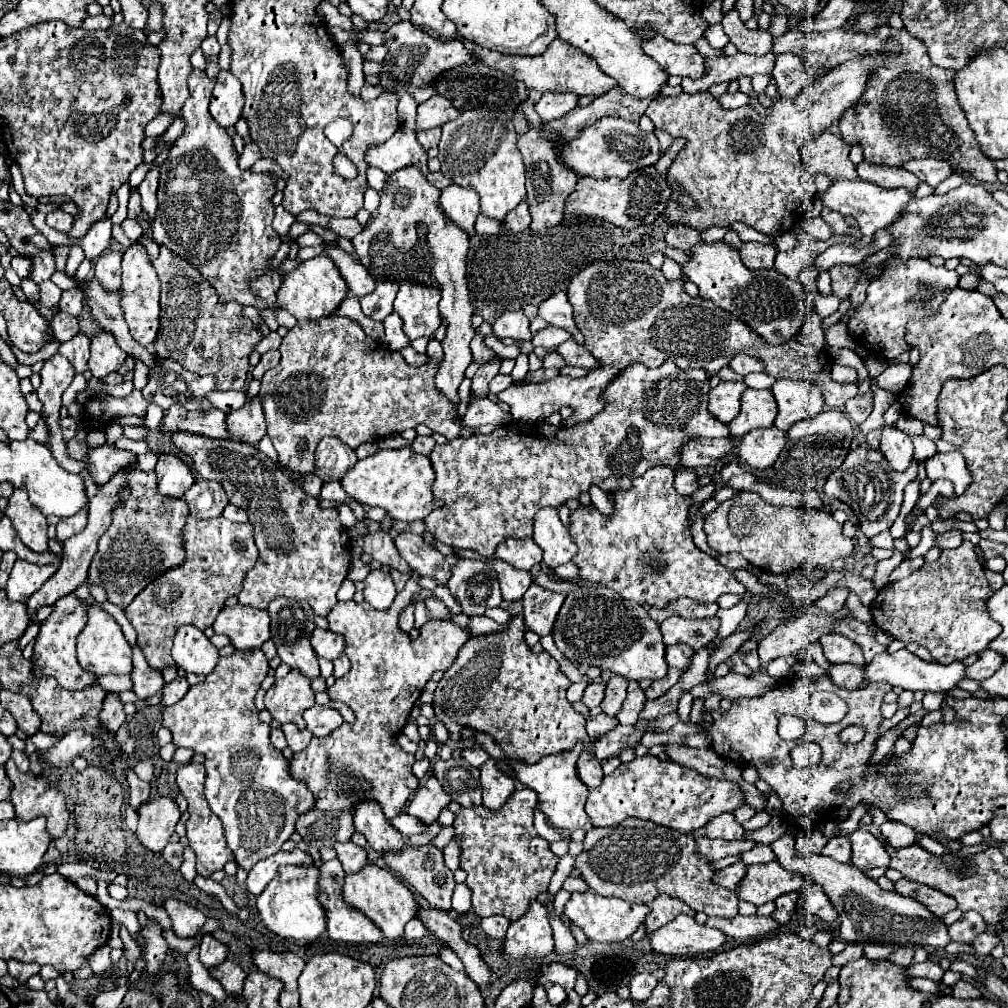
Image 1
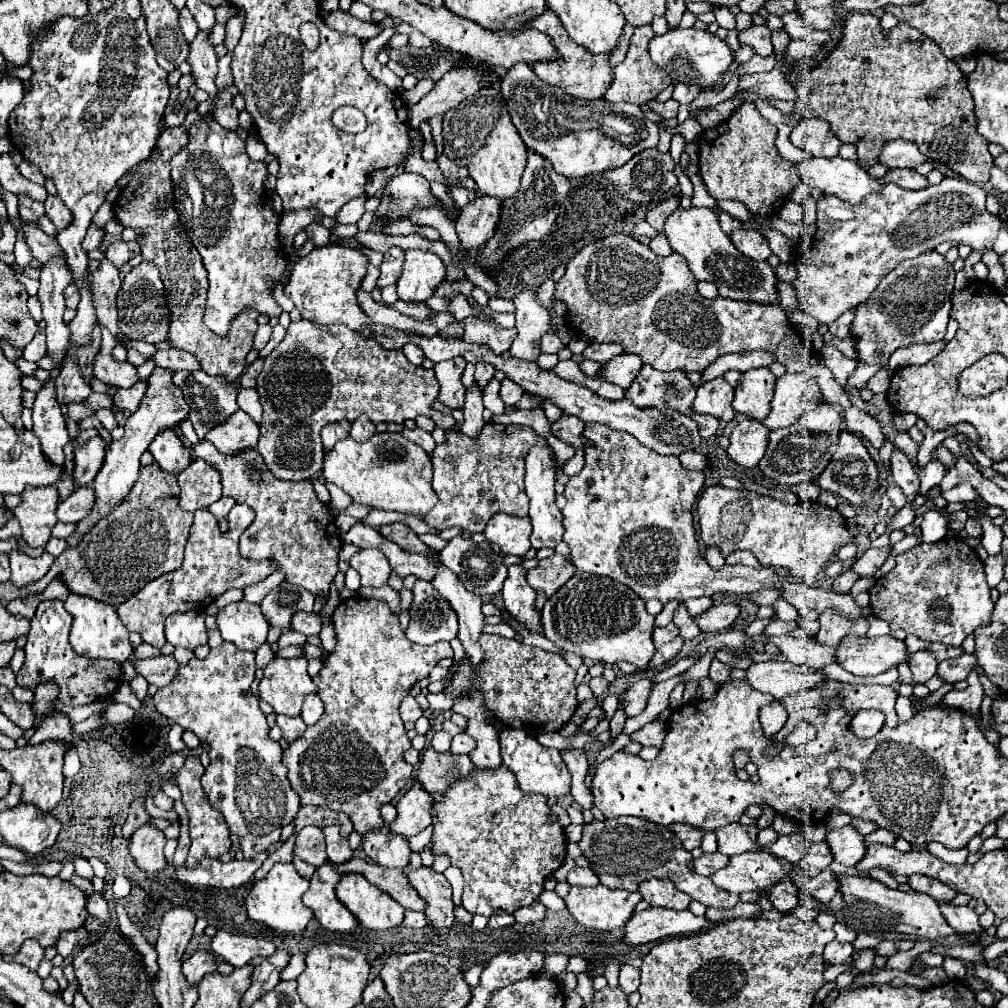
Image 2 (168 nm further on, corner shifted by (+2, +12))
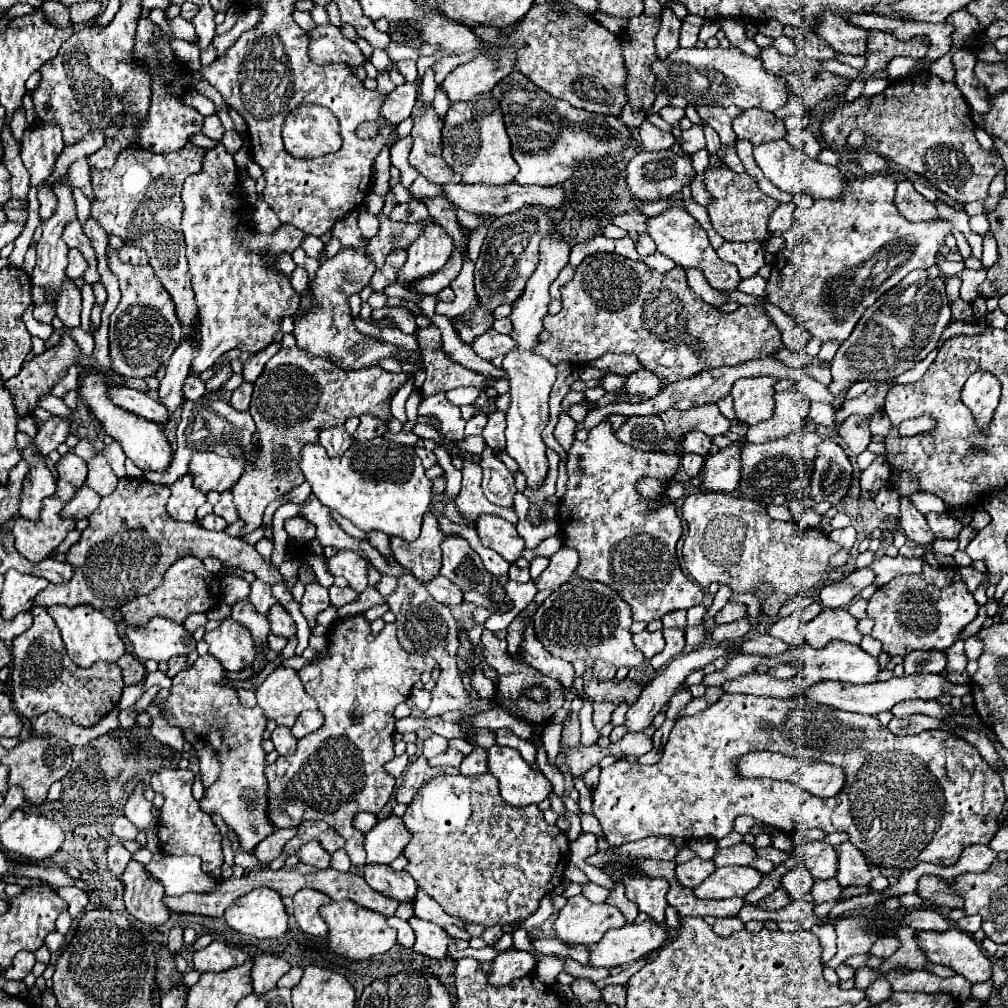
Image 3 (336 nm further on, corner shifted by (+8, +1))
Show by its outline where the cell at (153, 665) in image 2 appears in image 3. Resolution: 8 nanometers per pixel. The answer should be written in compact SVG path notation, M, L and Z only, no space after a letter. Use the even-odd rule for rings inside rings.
M130 653L122 655L118 659L118 665L122 669L122 677L124 677L124 685L138 685L138 683L144 683L146 679L146 669L144 665Z

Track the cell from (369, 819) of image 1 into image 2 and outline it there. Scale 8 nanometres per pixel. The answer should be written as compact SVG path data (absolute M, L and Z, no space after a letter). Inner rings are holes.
M388 828L374 830L364 836L362 842L364 852L372 862L384 868L404 868L410 864L410 848L406 838L396 838L396 834L388 834Z

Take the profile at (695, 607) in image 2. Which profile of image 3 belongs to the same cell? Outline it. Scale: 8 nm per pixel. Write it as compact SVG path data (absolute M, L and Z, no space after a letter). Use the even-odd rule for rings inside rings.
M696 625L696 627L686 627L686 643L690 645L690 647L696 647L698 643L702 643L706 637L704 637L704 633L706 633L706 627L704 625Z

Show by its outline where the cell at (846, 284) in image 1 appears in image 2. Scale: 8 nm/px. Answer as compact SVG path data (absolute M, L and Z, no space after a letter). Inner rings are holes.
M948 176L940 184L928 186L918 192L900 190L892 182L882 182L880 190L868 194L860 204L850 204L832 194L822 194L822 198L818 200L818 218L811 249L806 253L801 252L801 248L795 252L795 258L800 258L795 261L798 276L794 284L800 309L816 318L820 324L832 324L846 310L864 304L872 296L880 280L902 260L910 260L928 250L934 250L942 242L962 242L982 254L986 248L992 248L1002 226L1000 216L990 216L986 210L980 210L986 208L984 202L986 190L982 186L956 176Z

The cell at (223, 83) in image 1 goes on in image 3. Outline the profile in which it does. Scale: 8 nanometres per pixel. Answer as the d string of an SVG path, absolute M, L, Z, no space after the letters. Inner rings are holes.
M226 131L222 137L222 143L228 153L236 153L242 147L242 137L236 131Z

